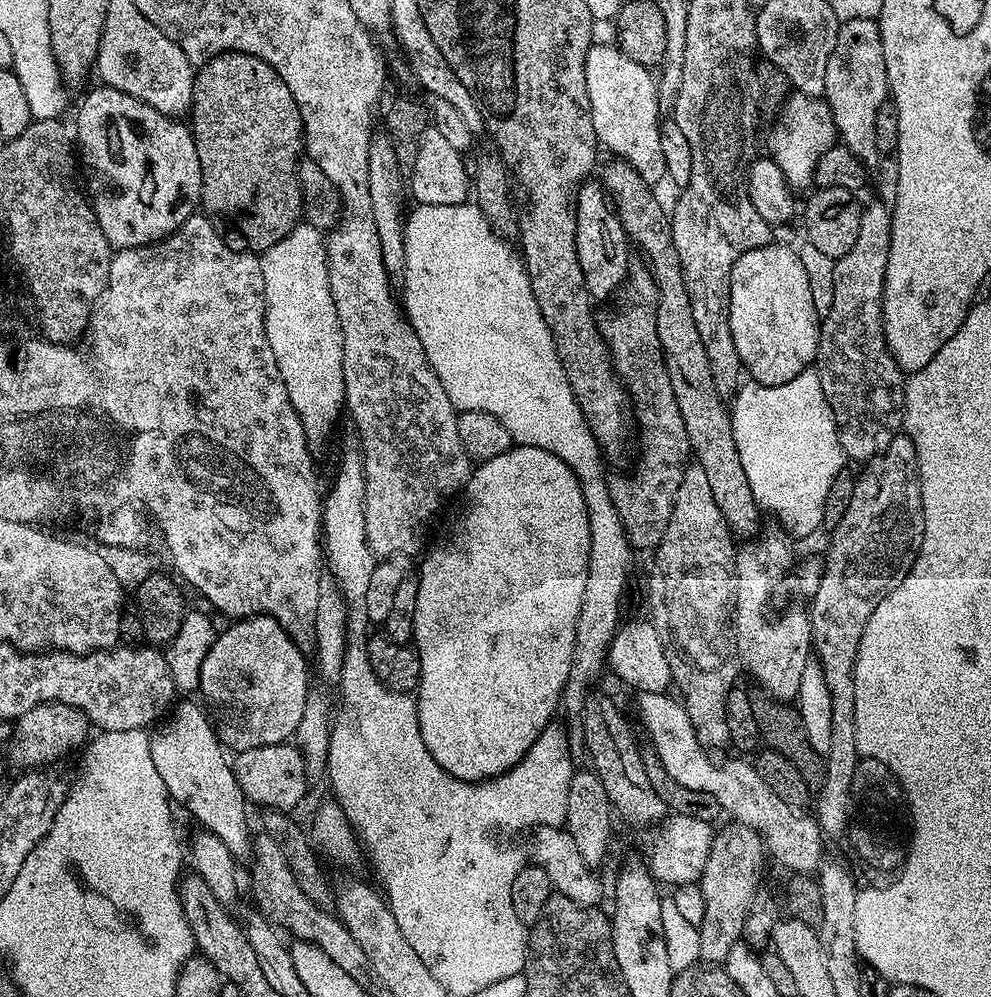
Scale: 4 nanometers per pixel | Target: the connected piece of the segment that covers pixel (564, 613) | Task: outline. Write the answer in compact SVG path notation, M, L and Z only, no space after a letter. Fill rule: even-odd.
M525 444L513 446L502 454L498 454L498 458L490 458L477 463L473 467L472 475L468 477L467 492L468 509L464 512L464 525L461 526L460 533L449 544L444 544L441 548L434 549L421 564L420 561L418 564L418 603L414 605L414 647L420 654L420 686L415 693L414 699L416 709L418 710L418 722L422 730L422 742L426 742L426 750L430 750L434 762L438 762L438 766L442 766L445 772L450 773L451 776L456 776L460 780L479 782L481 780L492 780L495 776L501 776L504 772L509 772L528 753L530 746L534 746L536 739L544 733L546 725L553 723L555 716L552 715L555 714L556 708L558 712L558 709L561 707L561 696L567 685L567 679L570 678L571 662L575 658L576 623L582 610L582 598L586 589L587 560L590 554L591 536L590 519L587 518L586 498L582 494L582 486L578 482L574 470L570 470L570 466L566 466L566 462L562 462L562 458L558 458L546 450L538 450L538 446L526 446Z

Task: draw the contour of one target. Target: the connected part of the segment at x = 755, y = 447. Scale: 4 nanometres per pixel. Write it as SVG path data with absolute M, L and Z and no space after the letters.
M811 367L782 386L762 386L755 382L746 384L739 389L740 401L736 405L733 403L730 408L732 433L738 446L742 470L746 470L746 482L750 482L750 490L757 504L767 515L769 512L770 515L777 516L781 524L779 527L793 537L808 536L811 532L821 531L824 523L822 506L826 506L828 481L845 467L846 457L839 444L835 419L823 396L819 374L815 367Z

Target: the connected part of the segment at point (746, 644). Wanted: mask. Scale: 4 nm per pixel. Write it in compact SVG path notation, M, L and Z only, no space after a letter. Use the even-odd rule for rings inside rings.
M783 531L757 535L736 549L736 654L740 663L774 700L795 701L802 682L802 670L813 655L812 621L809 613L792 608L777 620L768 617L768 603L778 581L793 567L789 537ZM789 567L789 568L788 568ZM788 568L788 569L787 569ZM777 579L777 580L776 580Z

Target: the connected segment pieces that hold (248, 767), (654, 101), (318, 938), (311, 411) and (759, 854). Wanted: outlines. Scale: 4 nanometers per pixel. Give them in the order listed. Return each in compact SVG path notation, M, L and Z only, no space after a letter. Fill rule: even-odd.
M285 742L274 746L258 746L245 752L235 753L231 761L238 786L249 805L261 804L261 809L273 808L291 813L304 800L310 781L306 774L304 756L295 743Z
M593 43L586 54L586 90L594 134L603 147L605 144L612 151L613 157L634 166L647 184L659 185L659 180L666 176L666 162L662 159L662 122L658 118L662 106L657 81L649 69L626 58L619 47L609 44Z
M263 834L257 836L257 840L256 837L254 840L256 865L252 868L252 888L256 891L256 904L261 908L257 909L273 925L281 929L289 928L296 940L305 940L307 944L318 946L334 961L334 966L342 966L346 974L363 981L364 975L367 977L370 972L366 950L362 950L362 946L354 942L354 934L346 930L339 916L327 908L319 908L317 904L310 902L310 898L306 898L306 894L302 894L302 886L298 886L298 878L294 878L294 870L290 870L278 842Z
M303 222L296 225L282 242L274 242L274 246L267 248L260 256L262 266L262 282L264 283L264 329L266 338L270 342L270 350L274 350L274 358L278 362L278 374L282 374L282 382L286 382L286 394L290 394L290 402L302 422L302 430L306 434L309 445L313 449L319 450L324 443L332 436L332 431L336 428L336 423L340 420L340 412L345 411L344 403L344 371L342 370L342 330L340 324L334 318L324 320L324 300L326 304L326 236L323 231Z
M729 823L729 828L724 828L715 833L712 837L712 845L710 846L710 858L706 858L706 866L704 872L700 875L698 881L698 889L700 888L700 896L704 899L704 909L700 912L700 920L698 916L698 927L700 929L700 937L702 938L702 950L700 951L701 961L707 962L712 966L723 965L726 954L730 954L730 950L738 943L741 943L744 935L744 923L746 922L746 914L750 910L750 902L754 902L754 894L756 889L761 887L760 880L760 863L766 860L766 849L764 839L745 824Z

